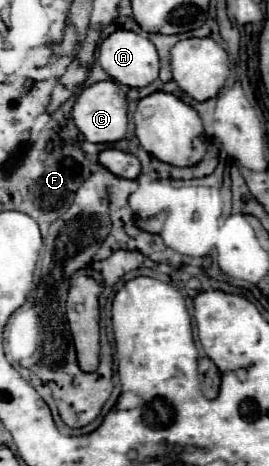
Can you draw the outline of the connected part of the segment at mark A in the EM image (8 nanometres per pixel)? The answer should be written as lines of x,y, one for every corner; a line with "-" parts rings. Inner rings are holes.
117,29
99,45
99,63
103,71
121,85
127,87
145,87
151,85
159,75
159,57
155,53
155,45
139,33

